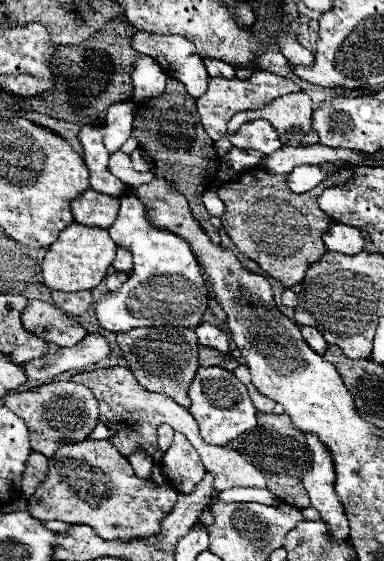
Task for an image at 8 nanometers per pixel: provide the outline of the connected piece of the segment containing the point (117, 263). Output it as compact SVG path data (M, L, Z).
M117 247L117 257L113 261L113 269L117 273L129 273L133 269L133 255L127 249Z

